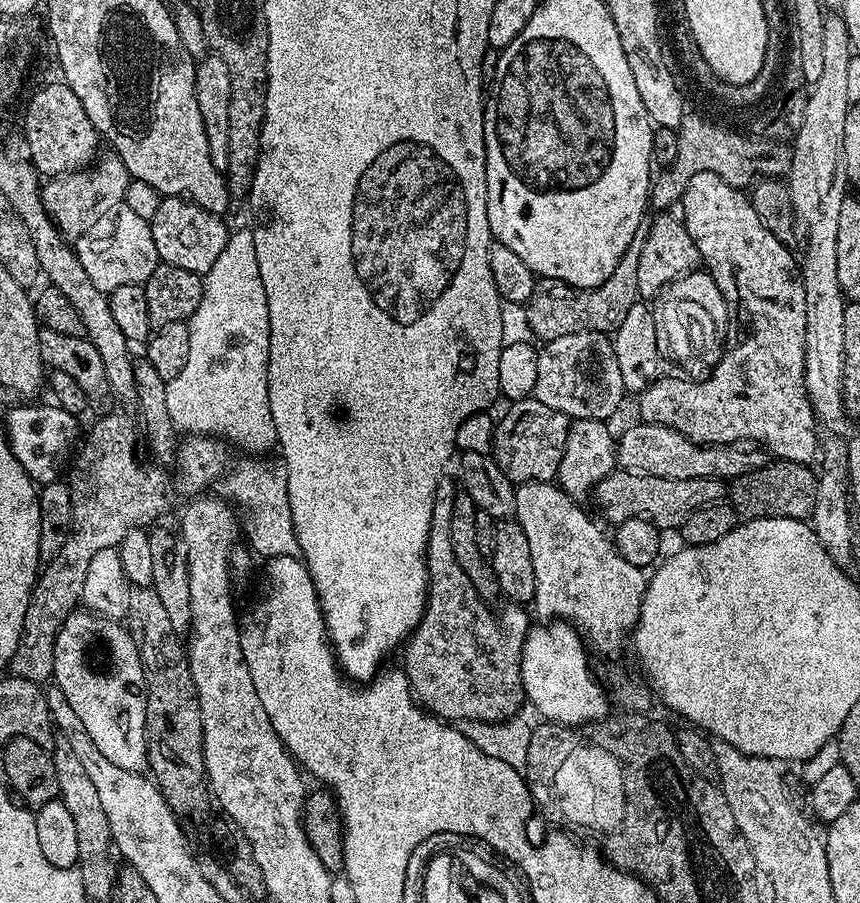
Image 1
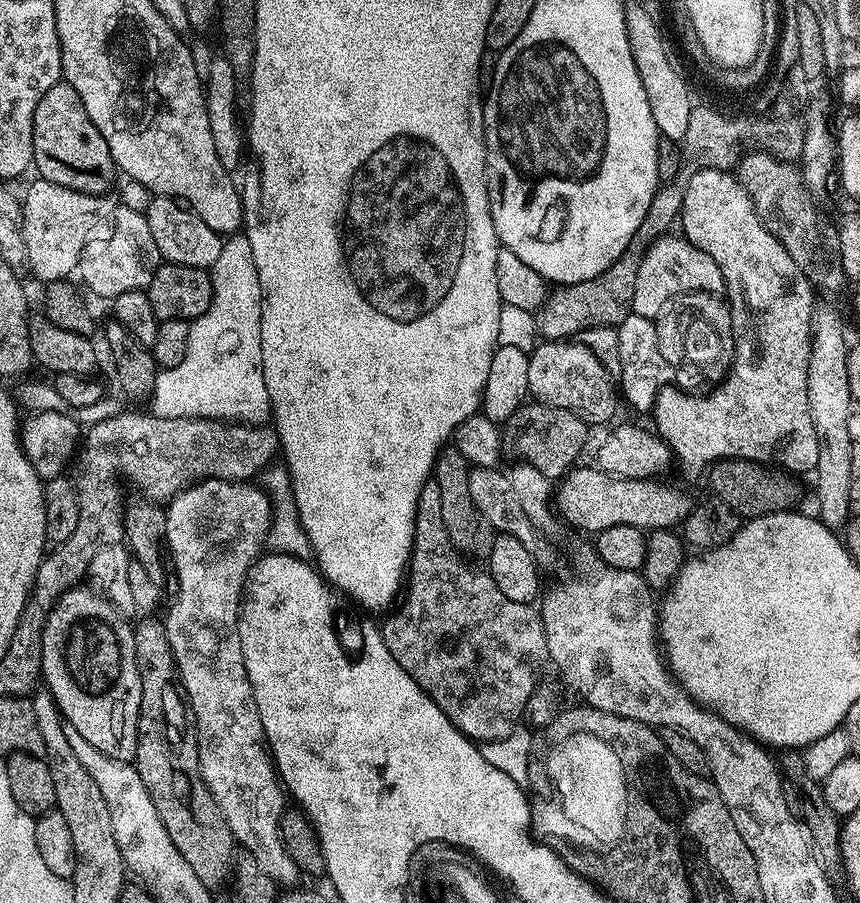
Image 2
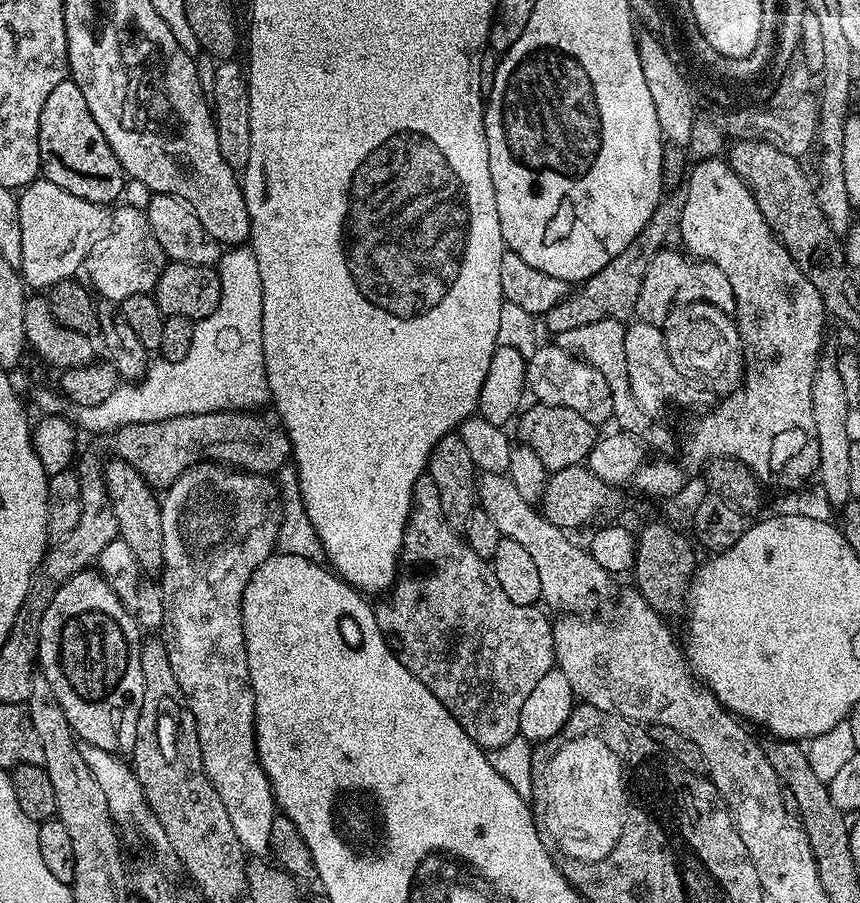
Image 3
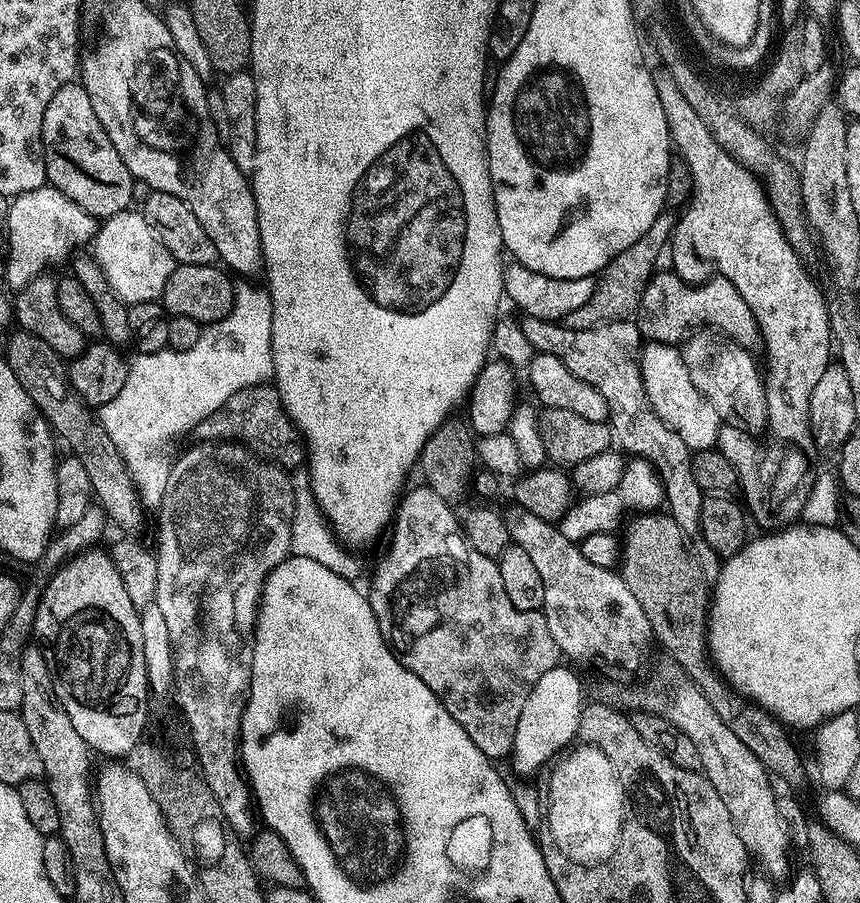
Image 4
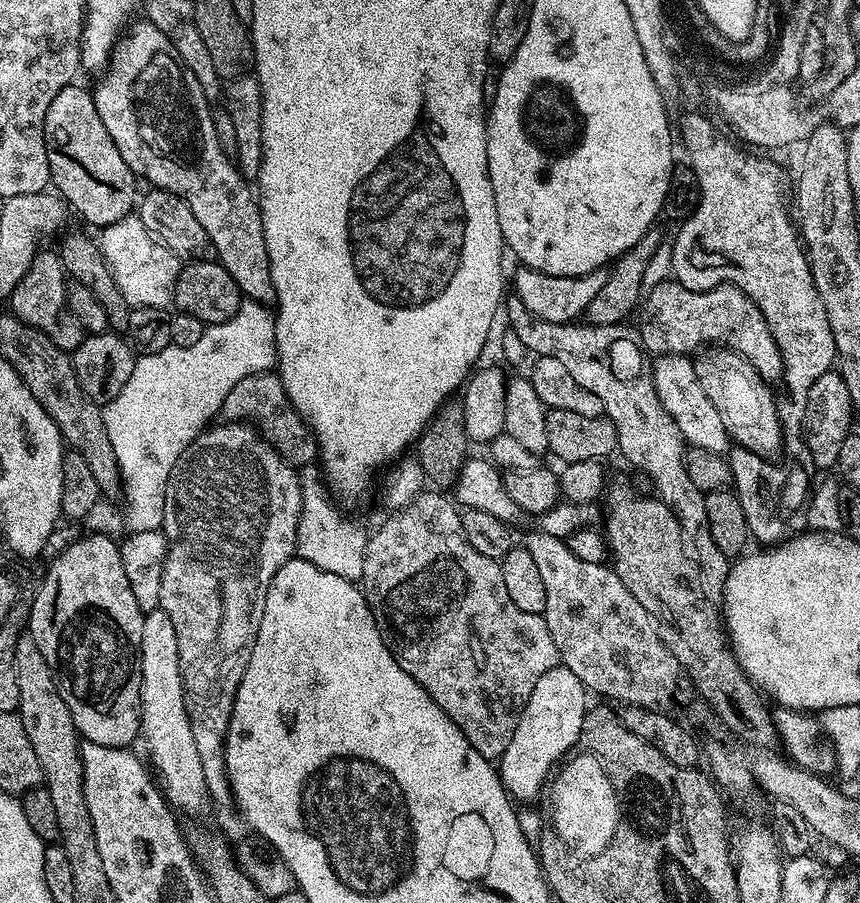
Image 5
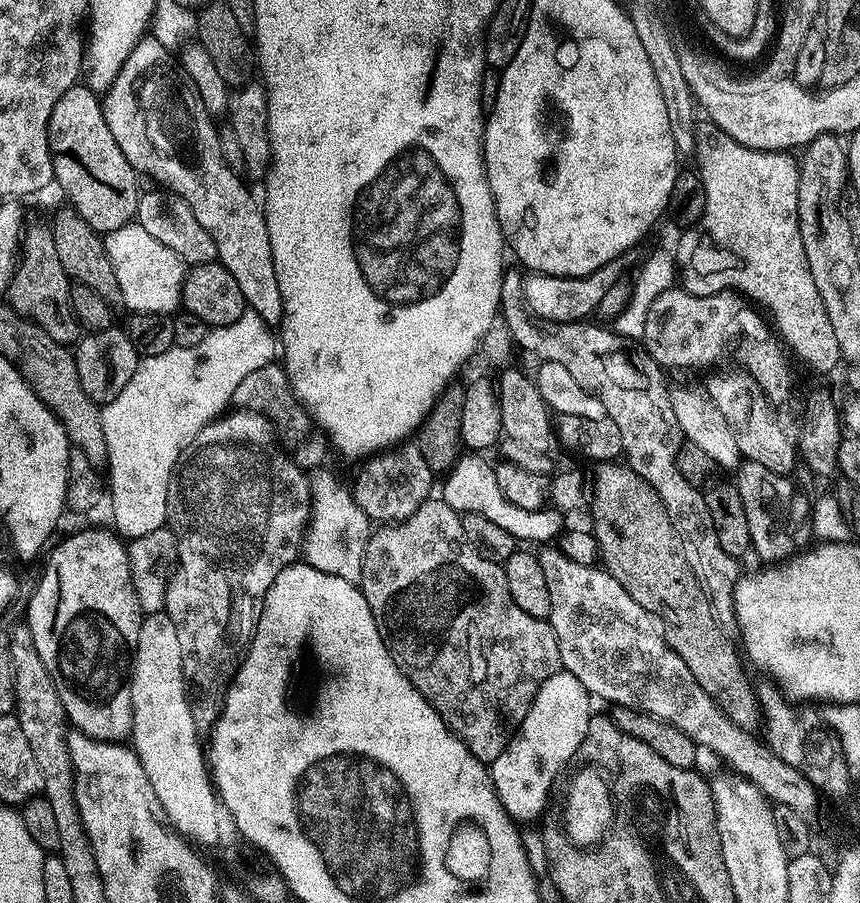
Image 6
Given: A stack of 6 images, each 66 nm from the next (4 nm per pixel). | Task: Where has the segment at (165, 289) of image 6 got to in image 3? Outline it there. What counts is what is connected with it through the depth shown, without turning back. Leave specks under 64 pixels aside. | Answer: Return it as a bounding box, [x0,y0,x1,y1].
[86,207,166,302]

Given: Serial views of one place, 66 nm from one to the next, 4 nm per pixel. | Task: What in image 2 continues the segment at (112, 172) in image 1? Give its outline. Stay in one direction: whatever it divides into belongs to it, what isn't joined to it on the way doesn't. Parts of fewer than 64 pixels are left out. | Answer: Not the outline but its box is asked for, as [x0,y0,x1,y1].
[22,178,112,282]

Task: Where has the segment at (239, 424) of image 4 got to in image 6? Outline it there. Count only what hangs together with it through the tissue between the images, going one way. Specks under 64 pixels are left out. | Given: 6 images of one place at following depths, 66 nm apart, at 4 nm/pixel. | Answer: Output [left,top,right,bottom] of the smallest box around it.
[232,362,330,470]

